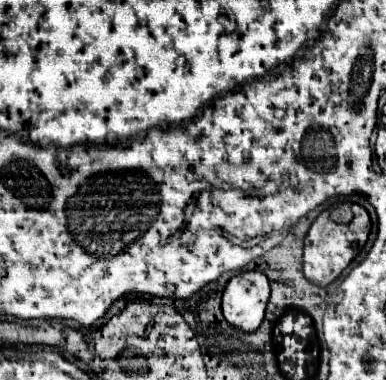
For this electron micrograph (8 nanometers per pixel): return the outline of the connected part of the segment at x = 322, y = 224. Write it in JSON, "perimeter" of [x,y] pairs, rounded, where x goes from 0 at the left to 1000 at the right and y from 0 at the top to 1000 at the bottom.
{"perimeter":[[[912,539],[912,555],[917,555],[917,576],[896,592],[860,582],[850,555],[834,555],[829,571],[808,587],[788,629],[788,729],[803,745],[829,750],[829,755],[855,750],[922,676],[922,655],[943,650],[959,613],[959,571],[948,550],[933,539]]]}

